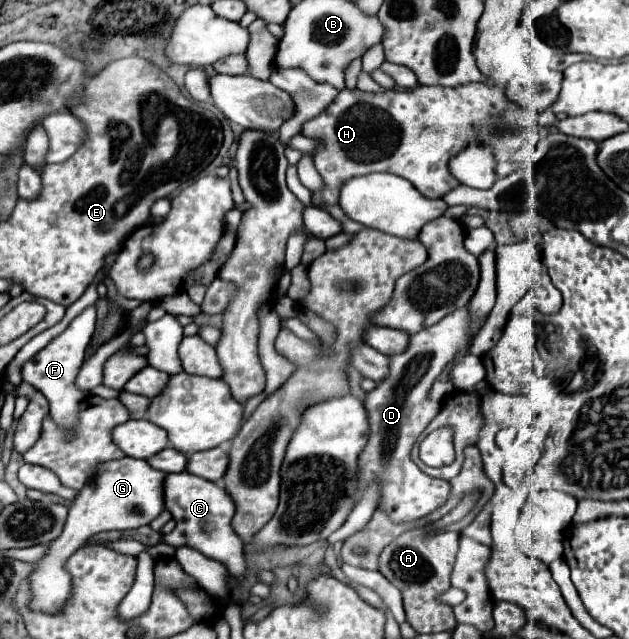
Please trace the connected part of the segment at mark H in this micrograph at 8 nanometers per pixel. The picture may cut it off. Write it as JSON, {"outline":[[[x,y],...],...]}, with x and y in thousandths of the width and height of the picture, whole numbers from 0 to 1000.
{"outline":[[[746,130],[736,136],[679,136],[666,133],[657,142],[612,142],[612,146],[580,146],[571,139],[545,139],[536,155],[504,183],[491,186],[479,208],[491,218],[507,221],[498,254],[506,271],[512,277],[515,293],[498,305],[494,318],[504,324],[536,321],[539,299],[548,283],[587,274],[587,271],[625,271],[634,277],[644,277],[653,283],[653,290],[682,311],[701,311],[707,302],[714,302],[720,293],[727,293],[727,280],[714,274],[714,249],[720,243],[730,243],[733,233],[746,230],[746,224],[771,224],[774,230],[784,230],[790,252],[806,252],[812,239],[822,233],[819,227],[797,227],[787,224],[781,208],[797,199],[806,199],[812,189],[819,191],[820,182],[827,182],[827,167],[809,161],[803,146],[797,139],[774,136],[768,130]]]}

